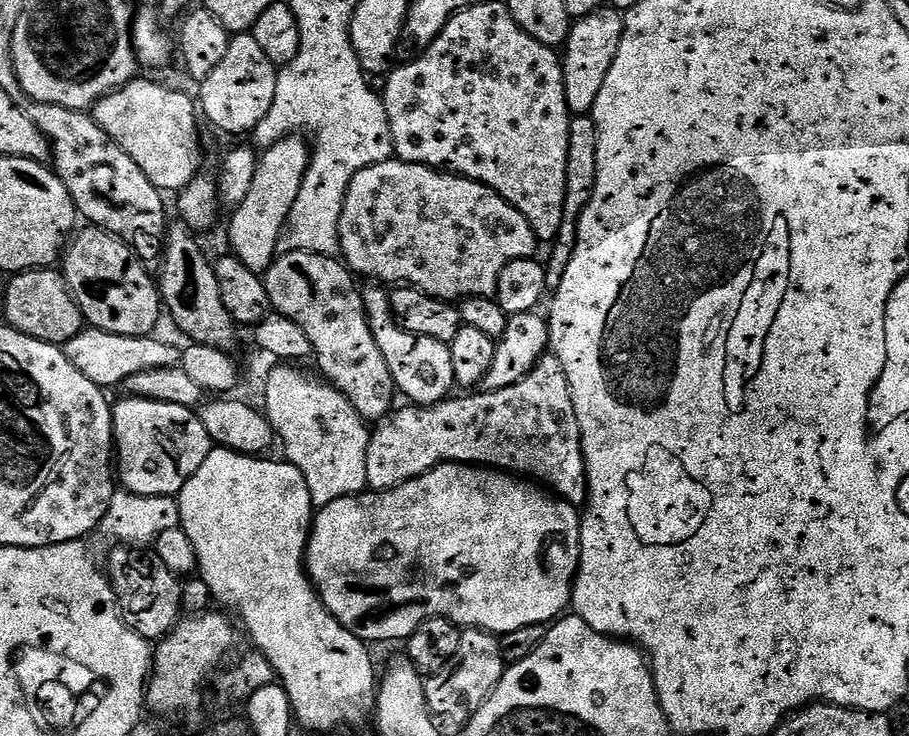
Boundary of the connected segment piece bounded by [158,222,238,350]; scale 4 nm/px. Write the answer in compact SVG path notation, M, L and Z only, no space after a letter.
M183 222L173 223L169 227L164 242L164 254L158 261L160 303L163 311L167 315L169 312L173 322L189 336L187 339L191 343L232 350L236 344L238 326L230 318L230 310L226 310L226 305L222 303L213 261L204 257L195 238L197 239L193 229Z

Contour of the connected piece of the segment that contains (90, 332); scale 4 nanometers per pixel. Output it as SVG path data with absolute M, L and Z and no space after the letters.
M85 326L81 328L74 338L70 338L62 345L66 358L70 363L105 390L123 385L124 380L130 374L141 373L142 370L158 368L175 368L179 365L181 349L175 348L172 344L163 344L156 340L155 335L151 336L123 336L122 334L110 334L101 328Z

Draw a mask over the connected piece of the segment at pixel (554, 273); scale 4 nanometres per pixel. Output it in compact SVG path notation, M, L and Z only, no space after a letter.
M587 116L573 117L569 121L570 134L566 154L566 202L564 203L564 221L562 230L556 235L551 245L552 257L546 260L548 287L555 290L562 282L562 274L566 274L566 266L570 266L570 258L576 245L576 223L580 221L582 210L590 202L594 194L594 182L598 178L597 127L592 118Z

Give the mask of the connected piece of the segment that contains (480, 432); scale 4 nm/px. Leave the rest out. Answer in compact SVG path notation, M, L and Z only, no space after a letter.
M544 355L534 370L526 374L526 378L514 386L506 386L506 390L480 390L475 394L458 396L431 406L404 406L408 408L401 412L393 411L383 423L371 429L366 450L366 478L371 491L384 492L402 482L410 482L415 476L426 474L440 464L475 464L539 482L559 499L577 506L587 505L588 479L578 430L578 414L574 414L570 382L557 356Z

